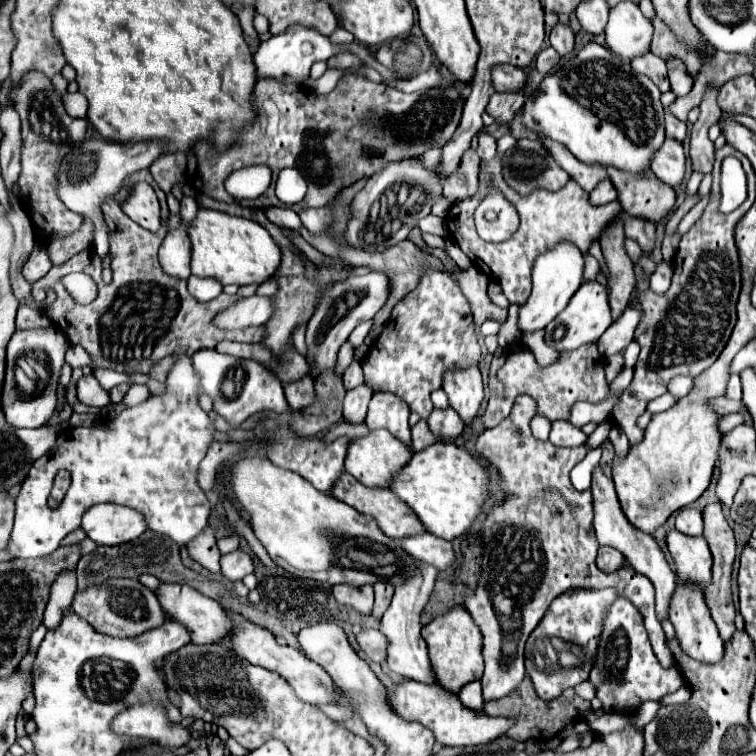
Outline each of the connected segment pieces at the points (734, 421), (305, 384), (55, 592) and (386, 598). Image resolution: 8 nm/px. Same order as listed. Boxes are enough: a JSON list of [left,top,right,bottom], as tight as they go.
[[720,414,744,434],[282,376,314,412],[44,570,76,630],[374,582,394,618]]

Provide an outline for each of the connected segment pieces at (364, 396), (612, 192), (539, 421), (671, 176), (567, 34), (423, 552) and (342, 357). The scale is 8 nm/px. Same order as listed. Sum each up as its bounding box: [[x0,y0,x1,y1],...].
[[344,384,372,424],[590,178,616,206],[532,416,550,440],[652,138,686,188],[550,24,574,56],[400,532,454,570],[334,342,354,378]]

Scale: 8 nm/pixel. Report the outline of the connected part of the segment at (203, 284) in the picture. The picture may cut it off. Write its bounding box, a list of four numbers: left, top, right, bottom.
[188,278,222,302]

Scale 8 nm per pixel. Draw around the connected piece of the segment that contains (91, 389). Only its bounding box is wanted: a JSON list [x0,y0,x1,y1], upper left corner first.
[78,374,110,408]

